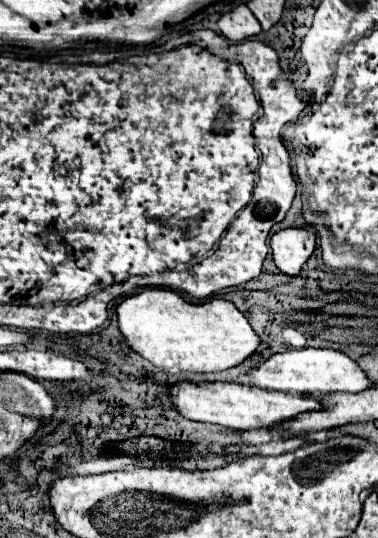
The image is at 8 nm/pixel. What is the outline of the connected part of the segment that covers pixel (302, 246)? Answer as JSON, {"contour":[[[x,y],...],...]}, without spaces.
{"contour":[[[311,227],[279,231],[271,237],[271,251],[277,269],[287,277],[297,277],[315,251],[315,231]]]}

